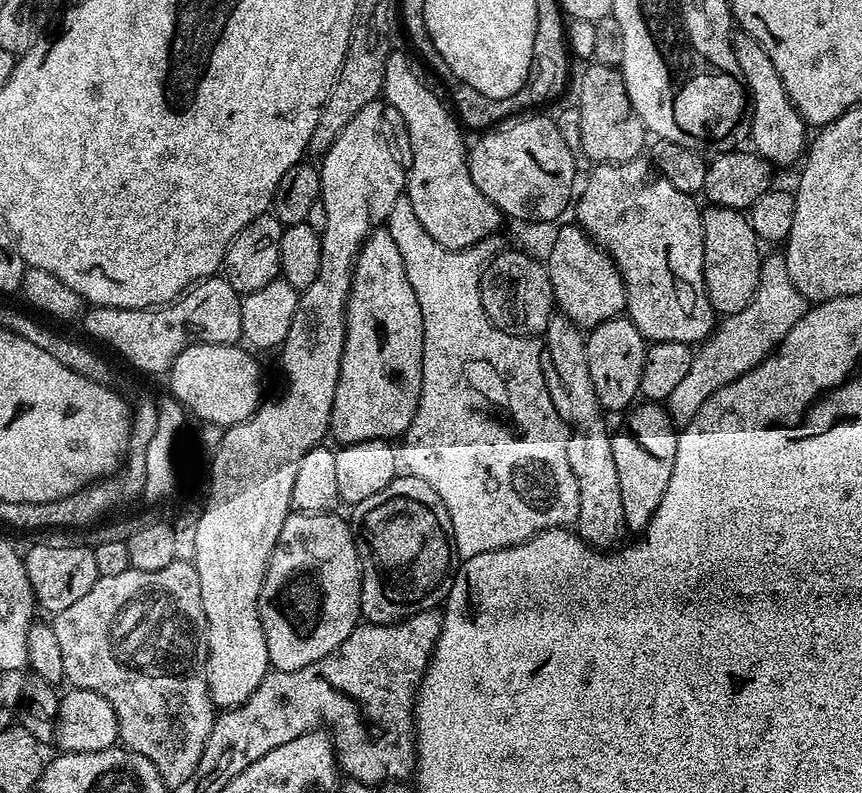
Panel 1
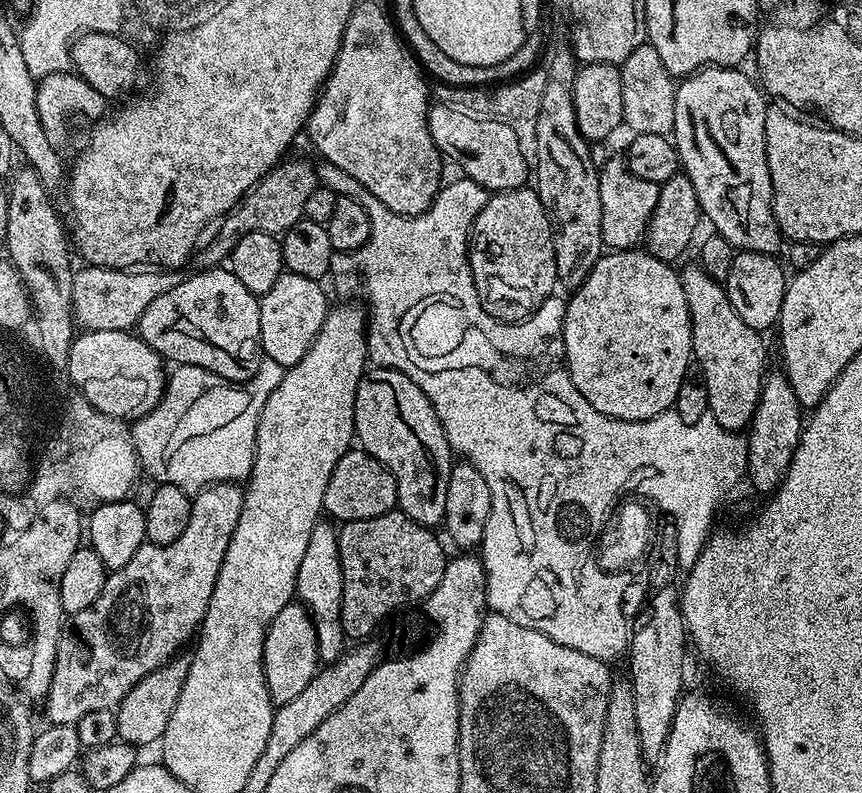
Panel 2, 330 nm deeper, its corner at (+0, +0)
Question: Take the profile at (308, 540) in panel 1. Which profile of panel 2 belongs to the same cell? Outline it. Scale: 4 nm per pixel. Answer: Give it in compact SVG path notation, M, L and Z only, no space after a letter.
M299 602L282 606L274 614L274 622L270 622L264 639L264 677L273 705L291 702L297 694L302 694L316 676L319 660L314 622L308 609Z

